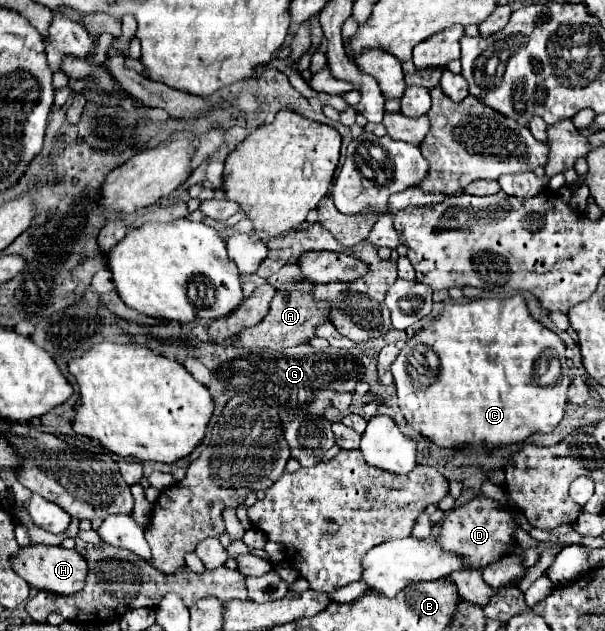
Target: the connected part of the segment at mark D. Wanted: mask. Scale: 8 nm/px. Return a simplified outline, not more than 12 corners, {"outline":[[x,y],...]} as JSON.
{"outline":[[476,496],[446,512],[440,542],[484,568],[510,552],[518,524]]}

